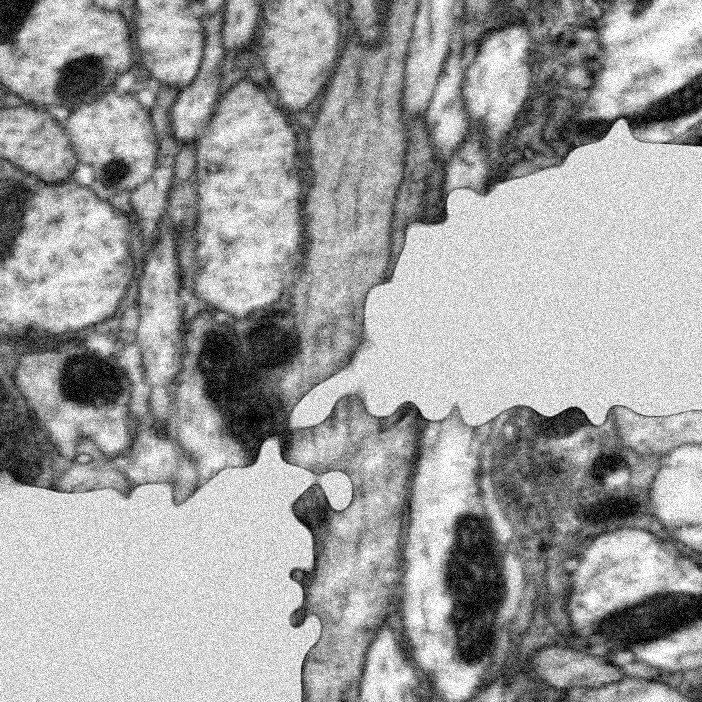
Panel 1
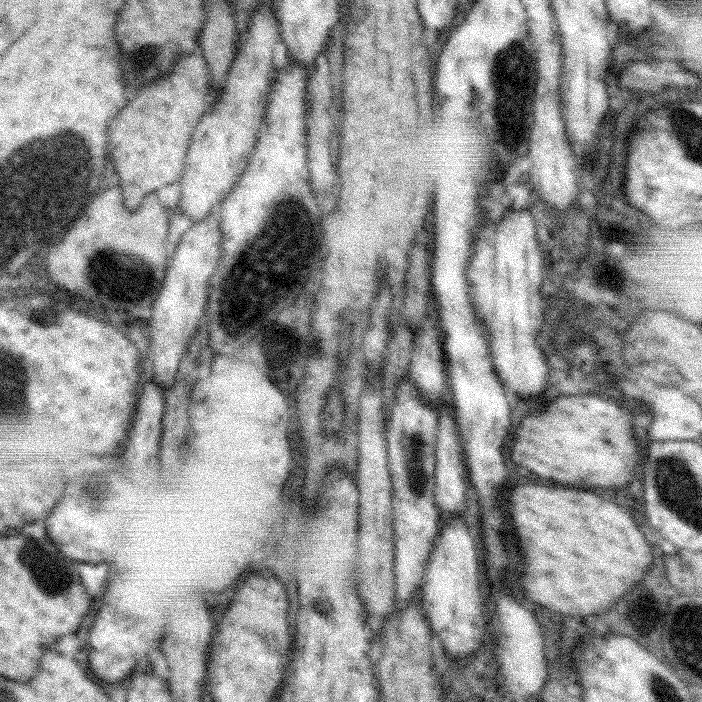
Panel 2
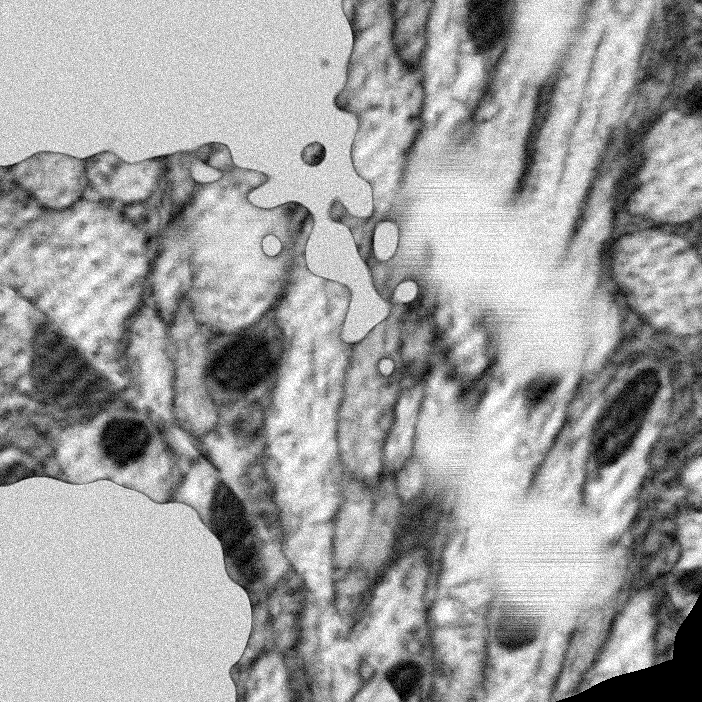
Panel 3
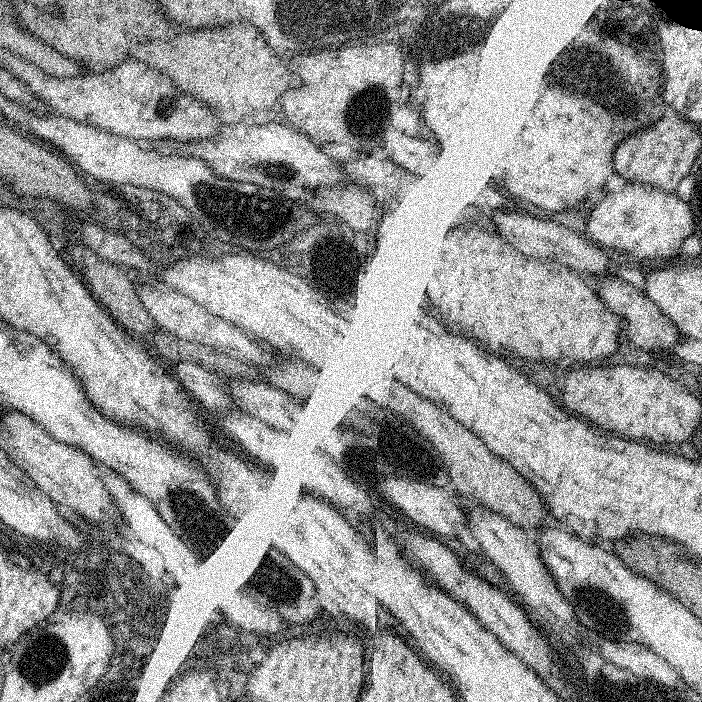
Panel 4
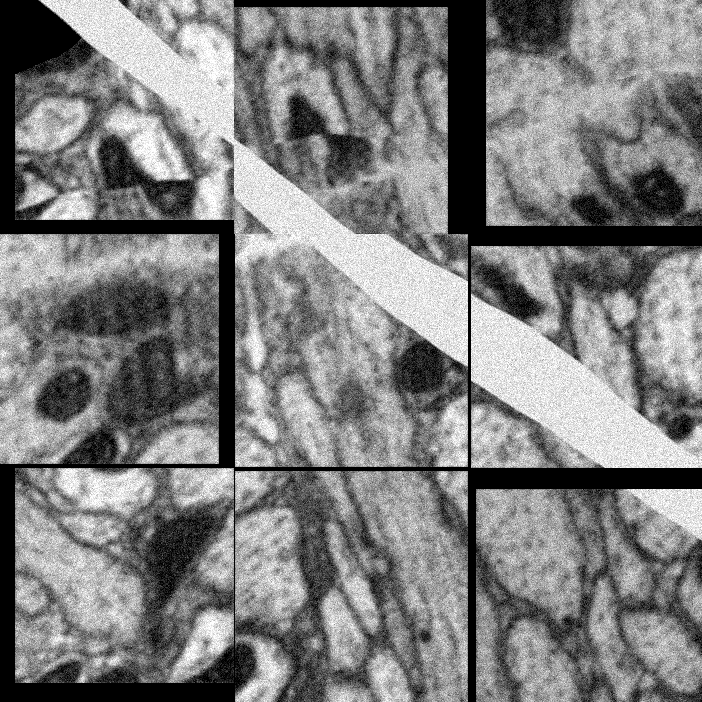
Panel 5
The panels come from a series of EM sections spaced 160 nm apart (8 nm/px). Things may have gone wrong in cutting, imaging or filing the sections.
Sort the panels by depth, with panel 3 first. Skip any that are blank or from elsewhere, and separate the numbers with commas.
3, 4, 2, 1, 5

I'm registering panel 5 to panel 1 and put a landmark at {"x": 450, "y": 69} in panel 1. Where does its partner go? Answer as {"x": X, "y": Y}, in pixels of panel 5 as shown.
{"x": 389, "y": 668}

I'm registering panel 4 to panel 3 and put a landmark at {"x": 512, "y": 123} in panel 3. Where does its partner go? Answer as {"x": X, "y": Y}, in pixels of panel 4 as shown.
{"x": 496, "y": 588}

